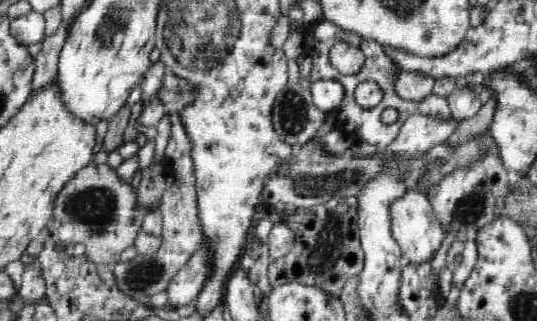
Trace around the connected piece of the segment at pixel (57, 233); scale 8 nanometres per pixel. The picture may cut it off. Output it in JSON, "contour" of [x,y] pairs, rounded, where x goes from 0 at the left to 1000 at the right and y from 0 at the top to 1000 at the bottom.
{"contour":[[[175,505],[162,514],[147,542],[110,595],[101,626],[101,657],[95,685],[82,717],[82,729],[104,754],[128,760],[155,757],[158,763],[158,798],[182,822],[210,829],[222,819],[223,794],[250,763],[250,745],[263,713],[264,688],[281,657],[296,651],[294,632],[285,632],[281,648],[263,654],[253,639],[253,592],[240,573],[229,573],[218,555],[218,533],[203,514],[181,514]]]}

